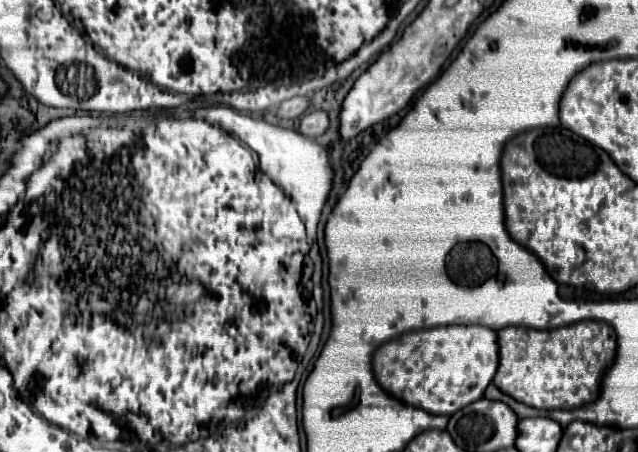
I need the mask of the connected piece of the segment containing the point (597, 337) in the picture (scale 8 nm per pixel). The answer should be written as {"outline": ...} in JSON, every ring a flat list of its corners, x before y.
{"outline":[[583,320,555,330,509,326,497,332,499,370,493,384,515,400,535,408,573,410,601,394,601,380,615,362,617,336,607,322]]}

